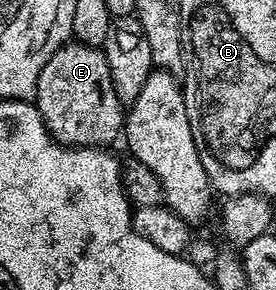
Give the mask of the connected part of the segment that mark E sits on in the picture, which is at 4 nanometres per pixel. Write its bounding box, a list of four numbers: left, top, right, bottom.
[32,43,124,149]

